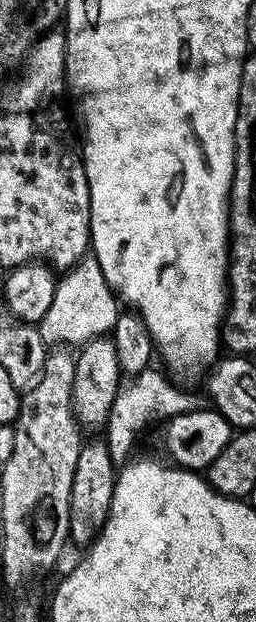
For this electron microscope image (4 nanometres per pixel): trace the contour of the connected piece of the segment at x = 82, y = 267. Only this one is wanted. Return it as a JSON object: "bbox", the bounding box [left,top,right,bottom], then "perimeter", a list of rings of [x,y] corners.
{"bbox":[39,256,119,348],"perimeter":[[[86,256],[56,279],[51,308],[39,323],[41,338],[46,344],[56,344],[61,348],[80,348],[91,340],[112,335],[118,313],[119,299],[107,284],[99,260]]]}

